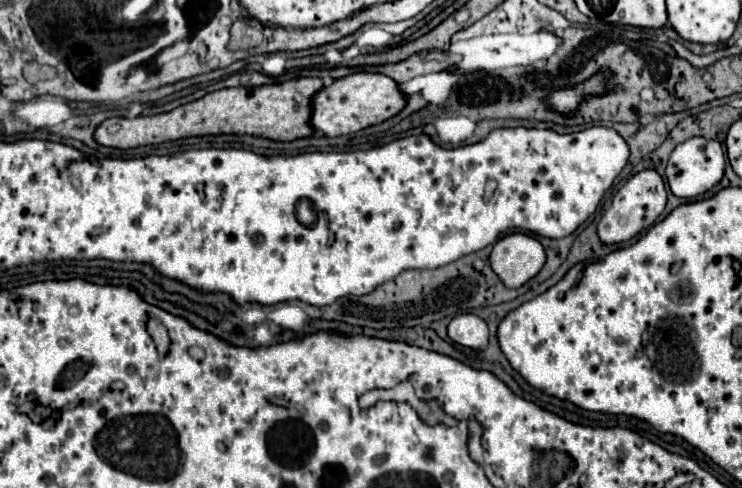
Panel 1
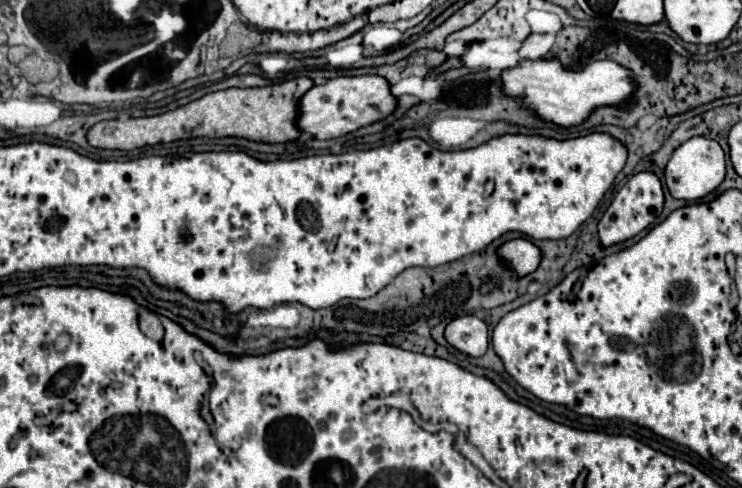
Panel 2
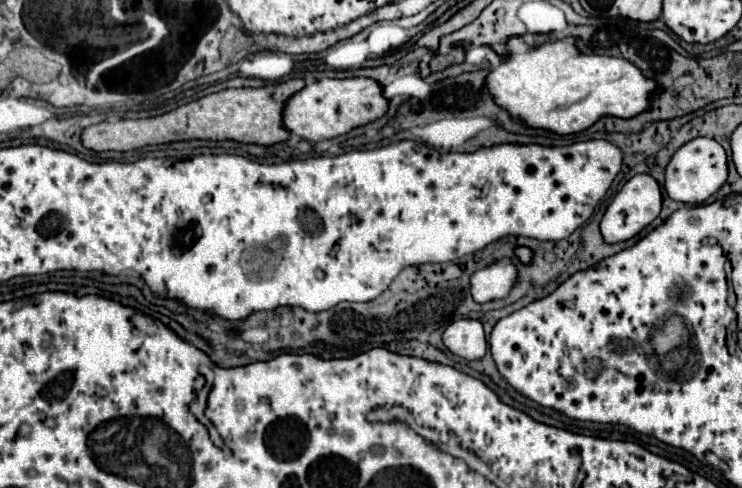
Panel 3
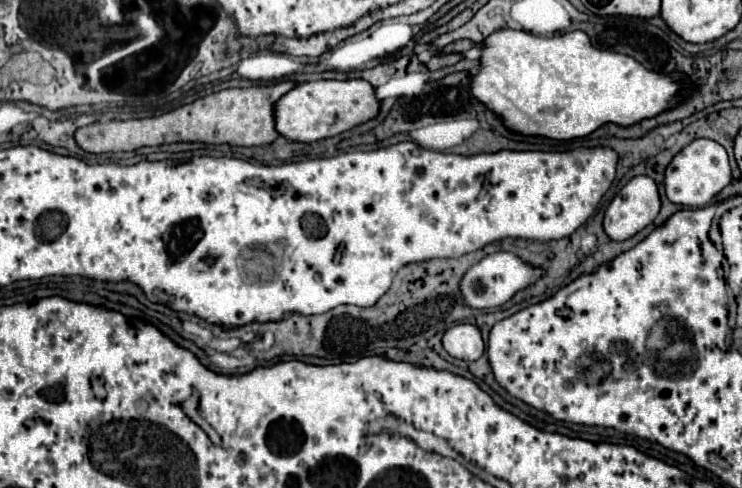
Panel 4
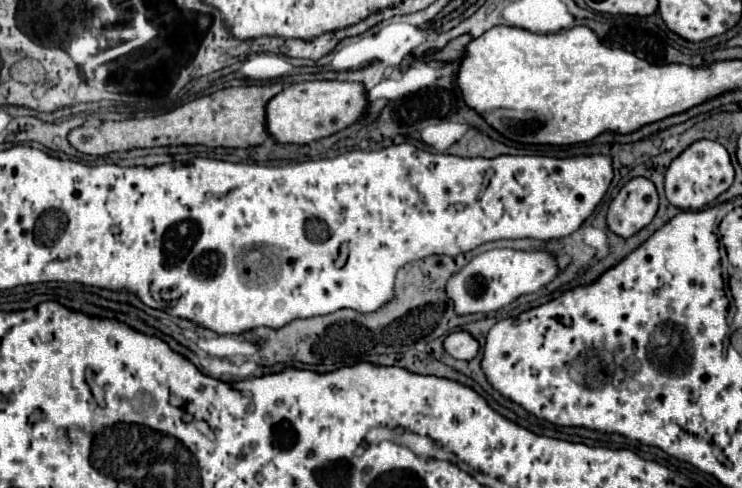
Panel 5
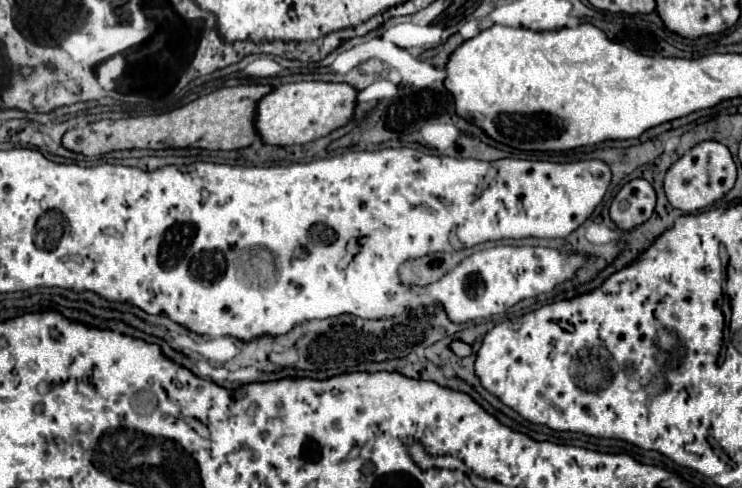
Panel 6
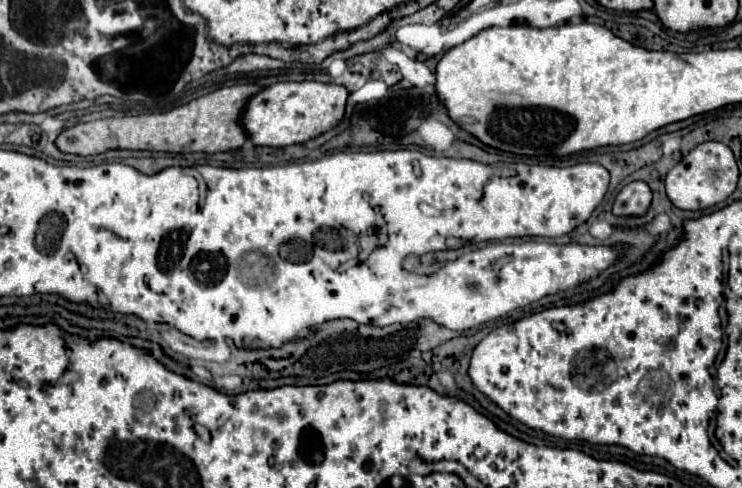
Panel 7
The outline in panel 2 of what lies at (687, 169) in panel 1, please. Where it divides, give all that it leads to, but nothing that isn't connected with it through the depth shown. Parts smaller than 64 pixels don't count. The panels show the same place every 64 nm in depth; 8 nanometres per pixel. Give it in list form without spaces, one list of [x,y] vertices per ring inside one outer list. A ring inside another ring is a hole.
[[[694,136],[688,142],[684,142],[680,148],[676,148],[664,170],[666,186],[668,186],[668,192],[672,194],[672,198],[686,200],[686,202],[696,202],[696,200],[704,198],[706,194],[714,192],[722,184],[724,176],[726,176],[724,150],[716,140],[710,140],[704,136]]]

